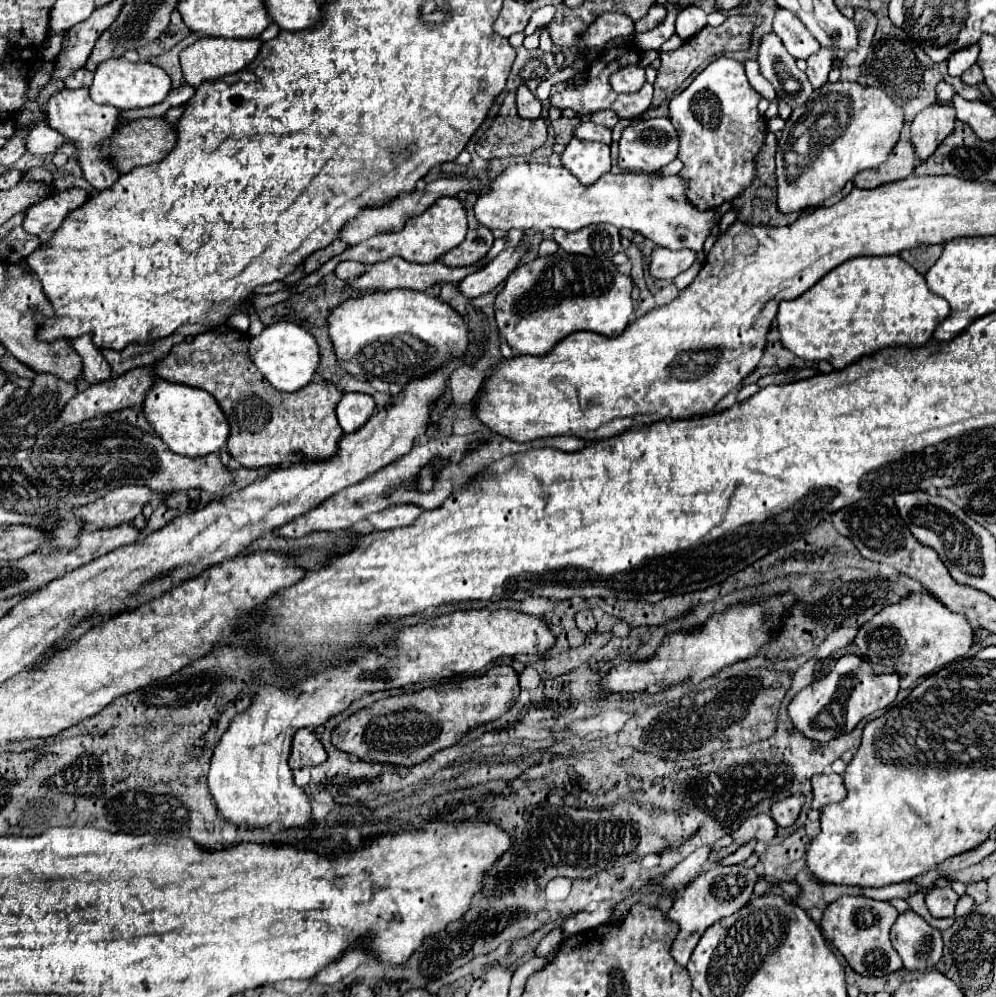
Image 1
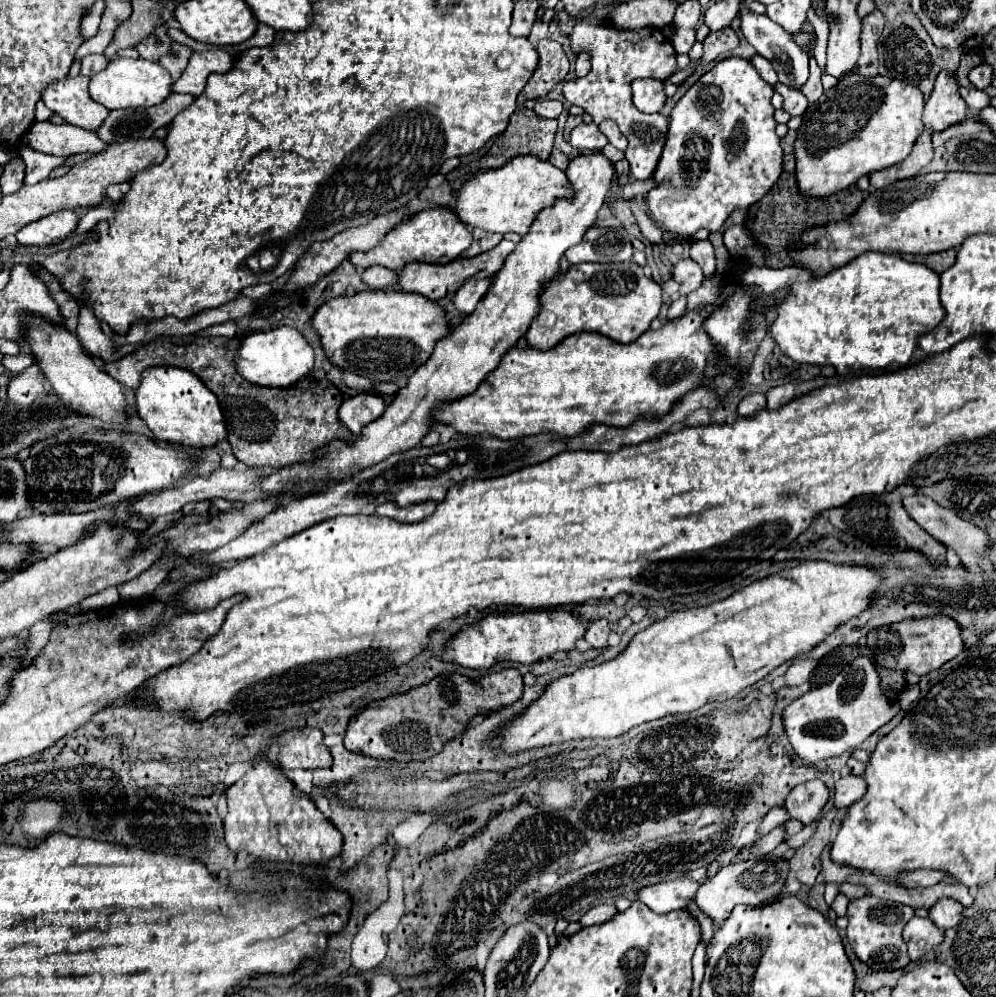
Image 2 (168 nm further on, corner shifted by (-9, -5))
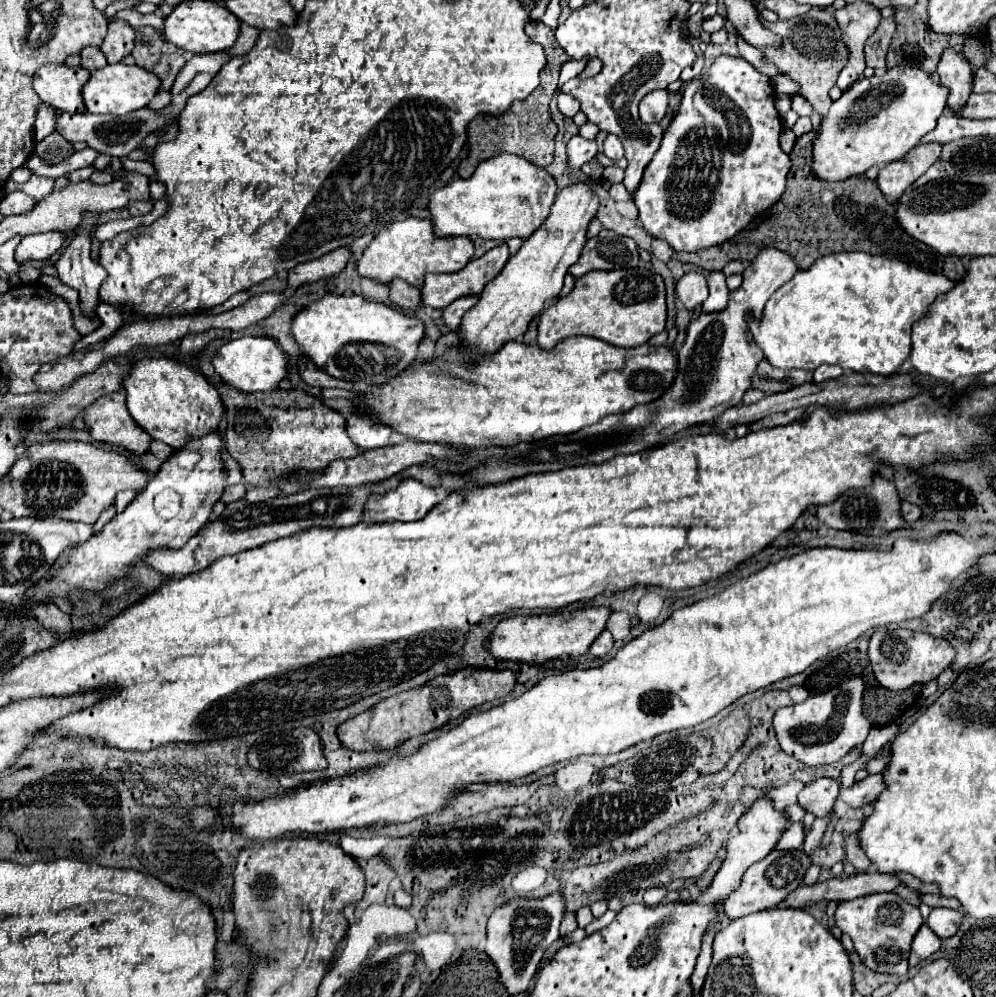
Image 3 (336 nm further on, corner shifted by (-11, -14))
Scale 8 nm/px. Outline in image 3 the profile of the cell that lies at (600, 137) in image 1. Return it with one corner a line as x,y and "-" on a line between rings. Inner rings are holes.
574,136
570,138
568,142
568,148
566,148
566,154
568,154
568,164
572,168
580,168
584,162
592,160
596,156
598,148
596,148
596,142
590,142
590,140
584,140
582,136

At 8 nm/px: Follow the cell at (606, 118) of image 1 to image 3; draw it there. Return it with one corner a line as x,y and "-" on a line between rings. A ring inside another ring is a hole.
608,134
606,140
604,140
604,148
602,148
602,152
604,152
610,160
620,160
620,158
624,156
624,148
622,148
618,136

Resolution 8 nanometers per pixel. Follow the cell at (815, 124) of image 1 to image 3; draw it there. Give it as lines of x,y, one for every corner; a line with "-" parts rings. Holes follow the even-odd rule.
898,64
888,68
882,76
856,80
830,106
828,116
822,120
822,128
814,140
814,174
820,176
820,180
840,182
852,174
864,174
870,166
882,168
892,160
900,160
900,156
908,154
920,142
920,138
936,126
936,120
946,112
946,98
948,88
914,64

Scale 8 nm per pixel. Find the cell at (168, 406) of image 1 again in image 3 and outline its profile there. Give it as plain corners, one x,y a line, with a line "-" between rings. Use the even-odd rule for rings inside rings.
142,358
136,360
124,376
124,390
128,396
128,410
132,418
156,440
182,448
190,436
202,436
218,430
222,420
222,402
214,384
198,370
174,358

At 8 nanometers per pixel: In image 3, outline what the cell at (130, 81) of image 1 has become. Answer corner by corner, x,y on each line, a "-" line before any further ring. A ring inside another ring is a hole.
118,62
118,64
106,64
106,68
94,70
90,74
88,82
82,88
82,100
90,114
122,116
122,114
148,106
148,102
154,98
158,88
160,88
160,80
152,72
148,72
136,64
126,66
126,64

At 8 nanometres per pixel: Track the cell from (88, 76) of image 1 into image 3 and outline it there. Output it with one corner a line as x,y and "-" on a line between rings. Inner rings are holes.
82,48
80,60
82,60
82,66
88,68
88,72
94,72
96,68
104,68
108,64
100,48

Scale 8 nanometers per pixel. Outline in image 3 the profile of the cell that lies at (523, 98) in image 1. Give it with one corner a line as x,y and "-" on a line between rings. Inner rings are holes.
558,92
558,108
560,108
560,112
562,112
564,116
572,118
572,116
580,110
580,102
578,102
574,96
570,96
570,94

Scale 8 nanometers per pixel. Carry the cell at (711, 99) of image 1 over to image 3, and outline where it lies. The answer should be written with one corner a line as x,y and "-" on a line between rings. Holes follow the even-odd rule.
726,54
718,56
704,74
684,86
680,108
634,192
634,202
640,210
638,218
648,234
666,240
676,252
698,252
730,240
756,214
780,200
790,172
790,158
778,142
782,118
774,108
774,98
776,94
766,74
760,74
744,58

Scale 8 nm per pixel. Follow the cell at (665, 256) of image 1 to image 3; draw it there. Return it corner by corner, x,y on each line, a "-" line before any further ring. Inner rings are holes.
686,272
676,282
676,296
682,300
686,310
694,310
708,298
706,276
700,272

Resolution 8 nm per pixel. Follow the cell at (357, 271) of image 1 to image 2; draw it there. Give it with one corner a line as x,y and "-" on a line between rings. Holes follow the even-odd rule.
368,267
362,273
362,283
368,289
384,289
384,287
396,287
396,271
390,271
386,267

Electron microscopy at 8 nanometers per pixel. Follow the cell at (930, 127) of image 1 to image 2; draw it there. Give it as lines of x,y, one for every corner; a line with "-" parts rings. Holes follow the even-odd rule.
942,71
936,79
930,99
926,101
922,121
934,133
942,133
962,119
966,119
966,103
958,95
956,77

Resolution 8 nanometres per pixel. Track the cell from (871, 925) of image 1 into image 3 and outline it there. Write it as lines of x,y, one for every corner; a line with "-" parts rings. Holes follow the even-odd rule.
876,892
876,894
866,894
854,900
840,902
834,918
836,918
836,926
852,938
860,960
870,970
884,972
884,974
908,972
910,944
914,934
924,922
918,908
904,902
896,892

